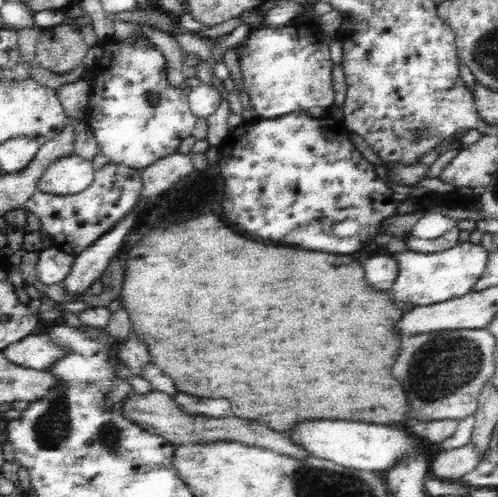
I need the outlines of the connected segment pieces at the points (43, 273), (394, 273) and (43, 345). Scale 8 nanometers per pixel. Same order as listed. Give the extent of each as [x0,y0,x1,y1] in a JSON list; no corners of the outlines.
[[36,246,75,284],[363,254,399,291],[3,331,67,371]]

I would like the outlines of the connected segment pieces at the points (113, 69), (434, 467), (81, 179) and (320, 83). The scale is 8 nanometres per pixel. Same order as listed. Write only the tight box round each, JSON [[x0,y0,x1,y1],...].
[[87,36,199,169],[430,443,479,481],[37,154,94,195],[238,21,336,119]]

